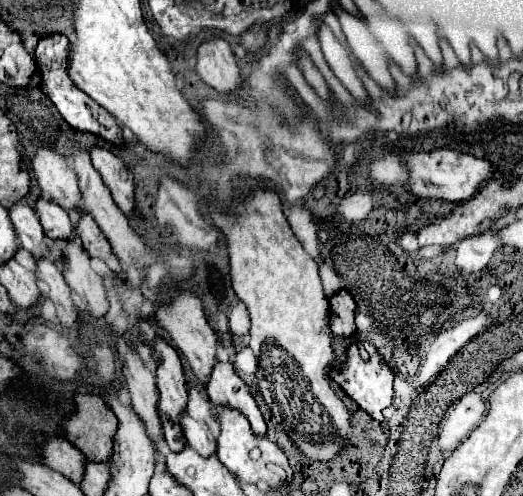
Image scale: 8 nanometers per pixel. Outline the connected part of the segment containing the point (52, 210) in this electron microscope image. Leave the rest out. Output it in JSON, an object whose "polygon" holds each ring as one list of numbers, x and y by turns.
{"polygon":[[39,199,37,211,41,215,43,231,49,239,73,239,75,237,75,227,73,227,67,211,63,211,59,205]]}

